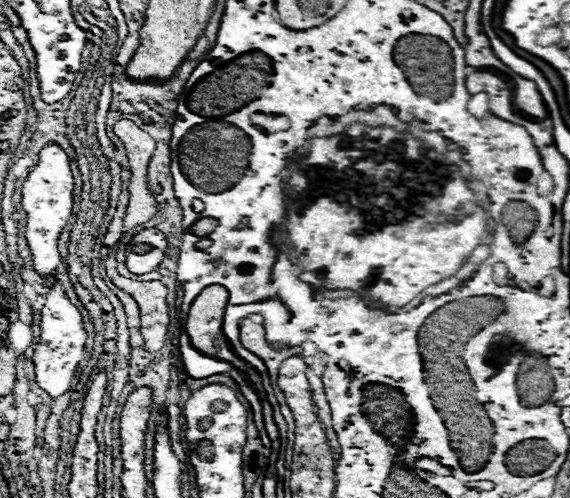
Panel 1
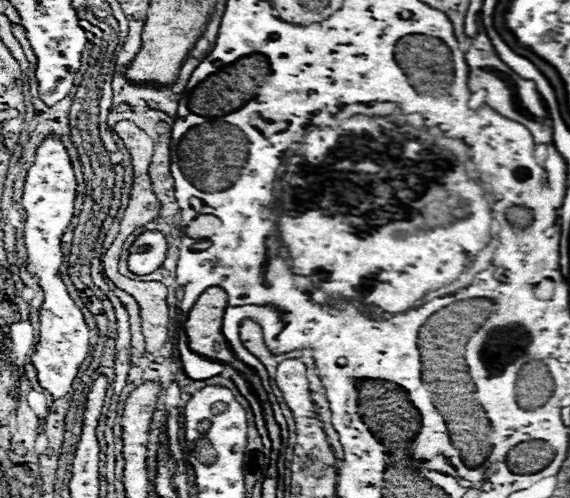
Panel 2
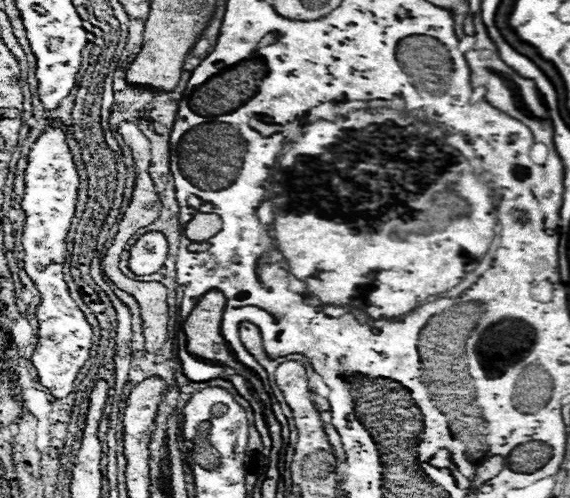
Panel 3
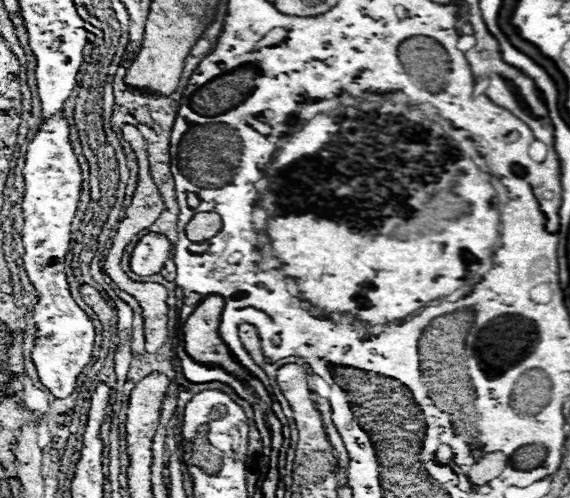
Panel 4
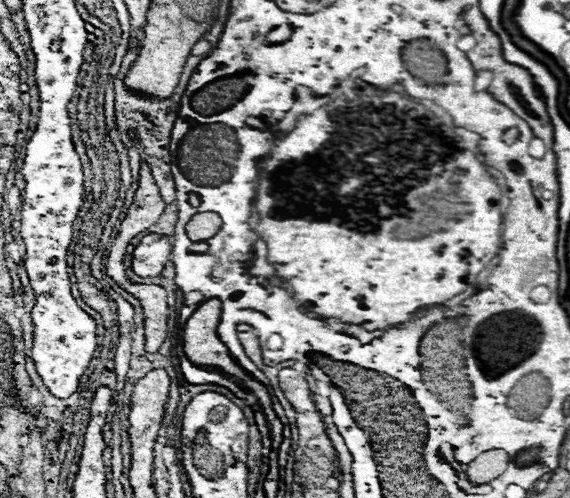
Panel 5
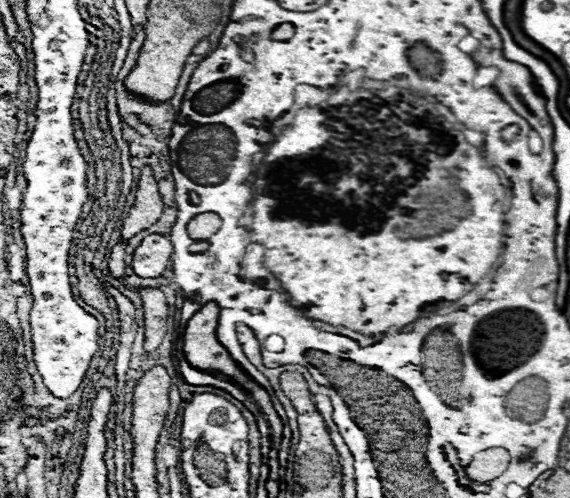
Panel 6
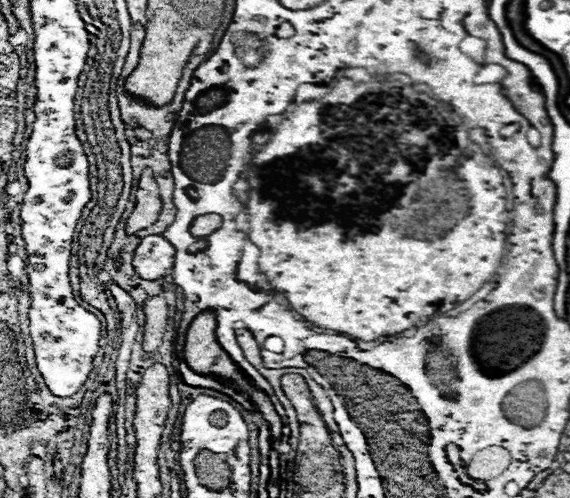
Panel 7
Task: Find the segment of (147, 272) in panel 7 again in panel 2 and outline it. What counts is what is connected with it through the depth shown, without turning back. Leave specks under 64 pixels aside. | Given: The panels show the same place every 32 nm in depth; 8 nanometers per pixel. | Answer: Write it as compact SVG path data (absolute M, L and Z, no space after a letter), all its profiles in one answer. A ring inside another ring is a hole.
M148 230L136 238L136 242L130 246L128 252L130 252L130 256L128 256L130 272L134 272L138 276L152 274L166 260L168 242L162 232Z

